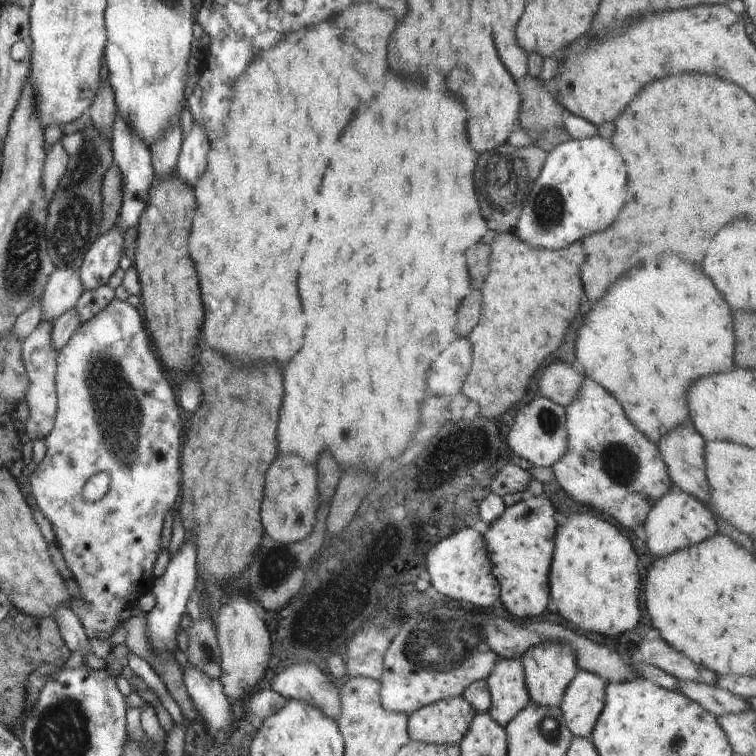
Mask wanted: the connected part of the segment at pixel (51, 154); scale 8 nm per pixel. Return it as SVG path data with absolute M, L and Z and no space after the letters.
M59 141L52 145L52 148L45 153L45 159L42 169L42 186L44 188L45 198L52 200L54 192L60 184L60 179L66 172L68 166L69 154L64 150L64 146Z

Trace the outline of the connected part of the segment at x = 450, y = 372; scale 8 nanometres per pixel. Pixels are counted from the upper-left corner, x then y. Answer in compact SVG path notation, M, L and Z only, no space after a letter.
M466 338L454 340L430 366L426 384L432 395L453 396L461 392L472 362L472 348Z

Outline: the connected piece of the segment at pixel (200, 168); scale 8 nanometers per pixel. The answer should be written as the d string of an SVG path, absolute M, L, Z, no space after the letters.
M194 122L190 134L182 141L175 170L175 175L192 188L206 170L208 148L210 144L204 126L200 126L200 122Z

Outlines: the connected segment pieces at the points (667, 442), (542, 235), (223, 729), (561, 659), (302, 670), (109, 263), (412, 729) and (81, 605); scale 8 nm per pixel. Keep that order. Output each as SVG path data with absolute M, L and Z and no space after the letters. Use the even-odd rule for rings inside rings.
M691 422L690 424L684 424L684 426L678 426L678 428L672 430L672 432L668 432L668 434L660 440L660 444L658 444L657 447L658 450L660 450L662 460L664 460L666 464L671 482L708 506L710 502L710 486L708 486L706 478L704 443L705 440L698 434L698 431Z
M599 134L586 138L586 140L570 139L560 142L547 152L548 158L540 170L538 178L533 182L532 190L529 192L527 202L522 208L518 222L514 224L514 233L520 236L524 242L530 242L532 246L540 248L564 248L570 242L576 242L584 238L586 234L598 232L608 228L620 214L626 198L626 172L620 168L622 158L614 150L614 146L609 139L603 139Z
M186 665L182 670L184 684L202 722L210 728L214 738L224 740L230 734L233 713L222 683L192 665Z
M542 642L533 649L526 650L521 658L526 688L531 702L538 706L560 706L564 693L579 669L576 664L576 654L566 644L554 644L554 642Z
M315 663L286 666L276 673L270 688L288 699L302 700L320 708L334 722L340 720L340 689Z
M118 228L101 233L86 252L78 270L85 290L96 290L108 284L110 276L118 270L118 262L123 256L122 248L124 235Z
M463 696L423 706L408 717L408 734L426 744L459 746L477 712Z
M112 300L102 312L98 312L94 318L83 322L72 335L72 338L68 340L68 344L60 348L60 352L57 352L56 362L56 416L52 430L44 440L47 448L44 459L38 466L31 467L31 477L28 480L30 480L30 488L34 498L36 498L38 510L44 514L53 526L55 542L59 545L68 570L72 572L73 577L77 580L77 585L80 587L80 598L73 599L68 606L79 617L90 640L97 639L105 642L110 647L110 650L114 650L115 645L108 642L108 639L120 625L120 613L125 609L136 608L138 599L151 592L153 588L156 578L153 573L153 566L158 553L161 551L161 530L164 525L164 516L169 510L172 511L176 507L176 500L181 494L180 448L182 448L182 444L180 444L180 434L182 434L182 420L180 419L180 410L178 410L178 404L176 404L177 399L174 396L174 390L172 390L172 386L167 380L168 376L164 376L163 364L160 364L160 361L156 358L156 351L152 349L152 344L150 344L150 335L144 318L140 316L136 307L126 301ZM99 472L105 472L110 477L108 492L96 502L86 502L82 498L82 488L84 488L84 484L86 484L86 480L90 476L94 476Z

